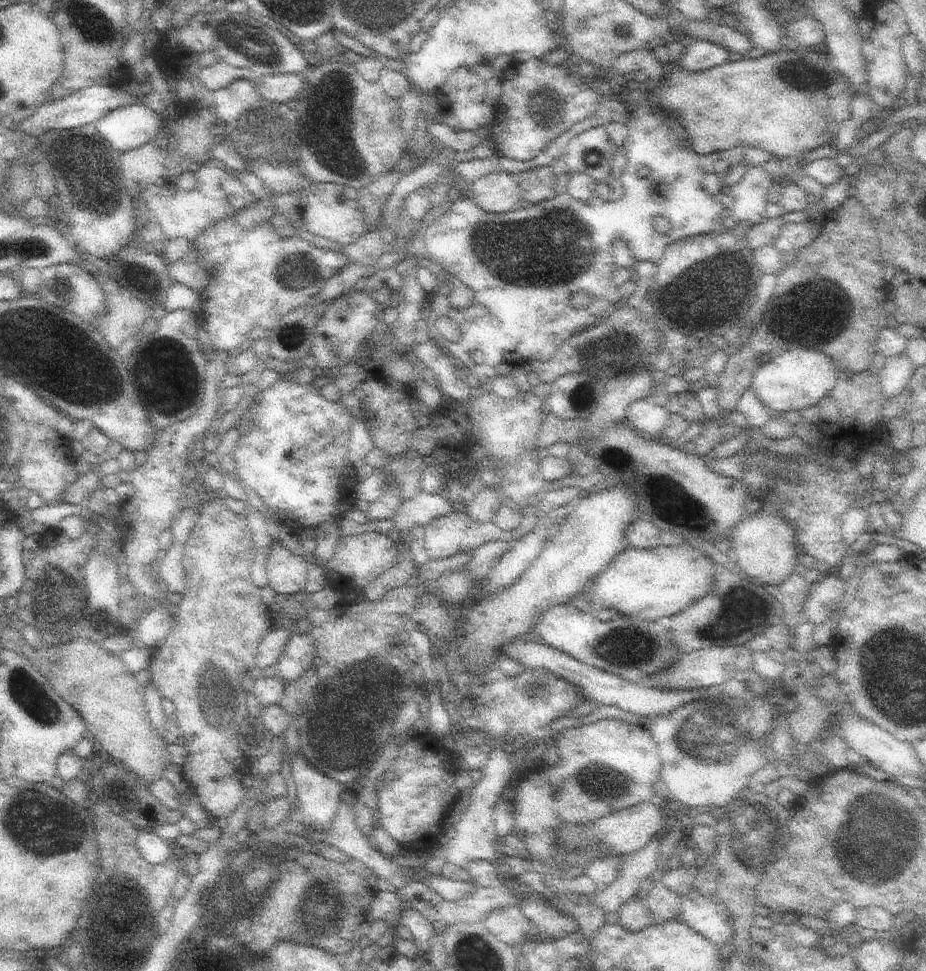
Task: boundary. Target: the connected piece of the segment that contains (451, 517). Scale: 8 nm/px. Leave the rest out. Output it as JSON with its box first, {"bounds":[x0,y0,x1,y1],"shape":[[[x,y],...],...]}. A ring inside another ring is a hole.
{"bounds":[423,508,517,560],"shape":[[[465,508],[455,510],[453,514],[447,514],[443,518],[435,518],[431,520],[427,526],[423,526],[425,530],[425,550],[429,560],[435,558],[457,558],[457,554],[473,554],[477,548],[481,548],[487,542],[511,542],[517,534],[515,532],[503,532],[495,522],[491,524],[477,524],[467,512]]]}

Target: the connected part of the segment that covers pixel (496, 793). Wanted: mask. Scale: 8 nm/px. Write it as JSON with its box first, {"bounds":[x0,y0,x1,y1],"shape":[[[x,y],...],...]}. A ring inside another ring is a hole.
{"bounds":[445,746,517,870],"shape":[[[495,746],[495,752],[489,756],[489,762],[481,772],[483,772],[483,778],[477,784],[473,784],[471,790],[467,792],[471,798],[467,812],[463,812],[463,816],[453,822],[453,828],[451,828],[453,836],[447,836],[447,842],[445,842],[447,864],[453,864],[463,870],[473,860],[485,860],[497,868],[499,842],[497,842],[497,830],[495,830],[495,806],[501,800],[501,792],[517,776],[517,770],[509,764],[509,754],[503,752],[499,746]]]}

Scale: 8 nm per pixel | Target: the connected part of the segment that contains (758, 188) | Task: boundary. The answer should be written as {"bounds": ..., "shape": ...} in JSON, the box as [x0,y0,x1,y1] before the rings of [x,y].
{"bounds":[729,166,775,224],"shape":[[[747,166],[747,172],[735,186],[729,186],[733,218],[739,222],[761,224],[765,222],[767,192],[775,180],[763,166]]]}

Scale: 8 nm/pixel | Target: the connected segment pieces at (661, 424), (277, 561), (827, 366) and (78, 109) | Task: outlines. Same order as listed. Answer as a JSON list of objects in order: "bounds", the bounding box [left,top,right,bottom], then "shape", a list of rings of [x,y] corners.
[{"bounds":[625,400,669,440],"shape":[[[637,400],[627,408],[627,416],[625,416],[625,424],[631,426],[631,430],[635,430],[637,434],[645,436],[649,434],[651,438],[661,440],[663,438],[663,430],[667,428],[669,422],[669,412],[667,408],[657,406],[651,400]]]},{"bounds":[267,542,309,594],"shape":[[[273,542],[267,558],[267,578],[275,594],[299,594],[305,590],[309,564],[301,556],[293,556],[289,548],[283,548],[281,542]]]},{"bounds":[751,348,839,414],"shape":[[[795,348],[789,352],[773,352],[771,360],[755,370],[751,390],[767,406],[771,414],[799,412],[807,406],[817,406],[831,394],[839,380],[839,366],[827,354],[809,348]]]},{"bounds":[7,84,137,138],"shape":[[[107,84],[107,86],[89,86],[85,90],[77,90],[75,94],[69,94],[61,100],[47,100],[43,106],[39,106],[39,110],[23,120],[21,124],[7,124],[7,128],[11,128],[13,132],[19,130],[23,134],[31,134],[35,138],[41,138],[45,132],[51,132],[51,130],[73,130],[73,128],[81,128],[81,126],[97,126],[97,122],[117,110],[117,108],[125,108],[125,106],[131,106],[131,104],[137,104],[137,96],[133,94],[127,94],[127,88],[125,86],[115,86],[115,84]]]}]

